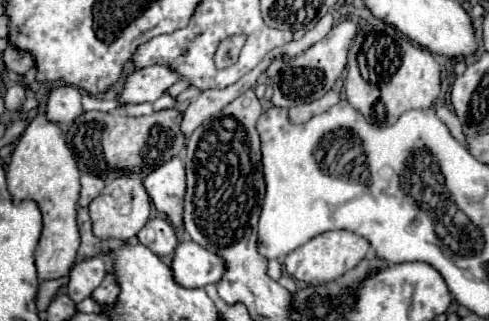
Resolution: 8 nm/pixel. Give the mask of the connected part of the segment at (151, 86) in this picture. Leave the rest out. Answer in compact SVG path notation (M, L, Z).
M169 65L143 67L127 79L119 99L121 103L143 103L143 101L153 103L179 79L181 75L177 73L177 69Z

